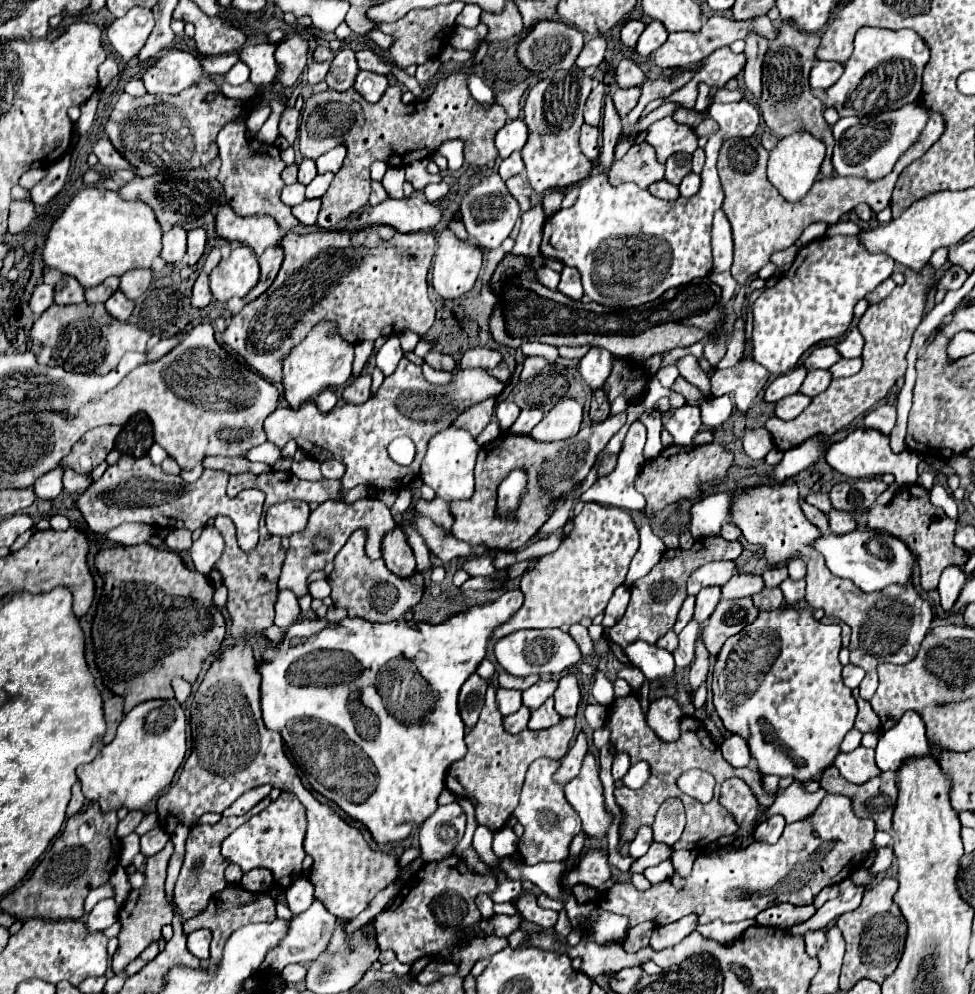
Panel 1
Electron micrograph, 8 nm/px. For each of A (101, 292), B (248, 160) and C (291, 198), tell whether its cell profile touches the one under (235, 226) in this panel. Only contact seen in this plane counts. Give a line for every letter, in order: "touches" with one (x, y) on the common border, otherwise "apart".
A: apart
B: touches (260, 213)
C: apart

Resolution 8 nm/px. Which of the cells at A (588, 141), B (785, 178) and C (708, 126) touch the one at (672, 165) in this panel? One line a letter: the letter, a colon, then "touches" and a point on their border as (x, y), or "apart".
A: apart
B: apart
C: apart

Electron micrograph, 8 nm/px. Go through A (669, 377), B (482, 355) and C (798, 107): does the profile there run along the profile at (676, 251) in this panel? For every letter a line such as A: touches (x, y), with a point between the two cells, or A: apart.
A: apart
B: apart
C: touches (759, 113)

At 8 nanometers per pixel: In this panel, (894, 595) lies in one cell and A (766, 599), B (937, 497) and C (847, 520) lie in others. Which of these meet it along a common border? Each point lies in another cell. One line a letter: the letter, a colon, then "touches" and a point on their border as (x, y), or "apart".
A: apart
B: apart
C: apart

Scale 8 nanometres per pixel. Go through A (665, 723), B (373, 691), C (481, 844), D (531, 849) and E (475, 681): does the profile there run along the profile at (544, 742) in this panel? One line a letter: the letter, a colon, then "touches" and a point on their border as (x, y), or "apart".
A: apart
B: touches (457, 759)
C: touches (486, 827)
D: touches (525, 777)
E: touches (482, 708)

